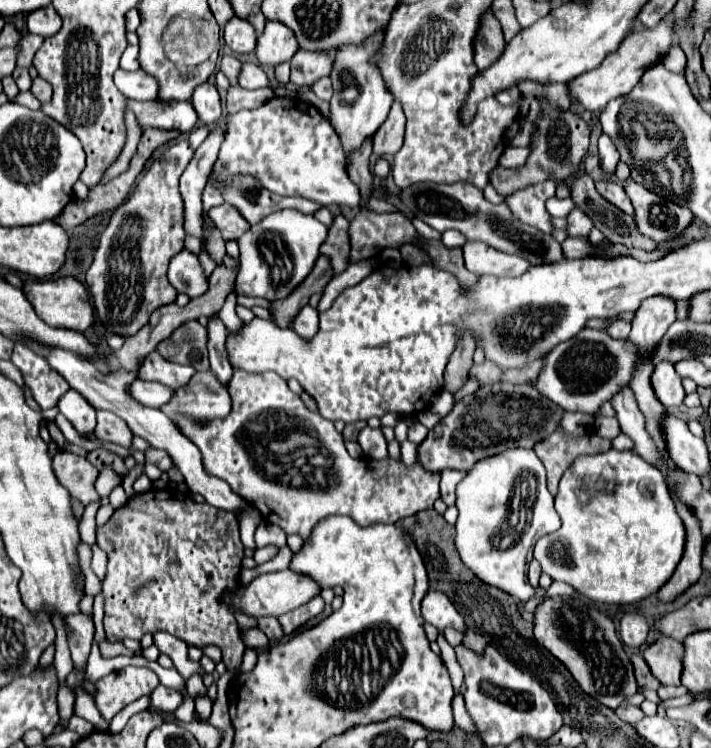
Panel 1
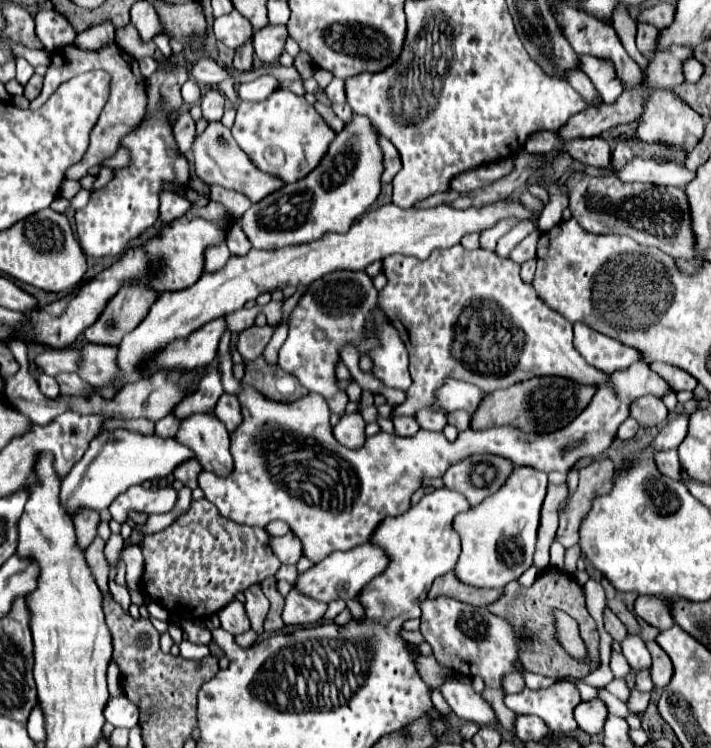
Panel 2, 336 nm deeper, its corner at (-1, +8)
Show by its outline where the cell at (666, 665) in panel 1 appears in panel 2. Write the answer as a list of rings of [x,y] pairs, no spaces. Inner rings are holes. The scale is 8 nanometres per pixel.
[[[647,642],[647,648],[653,656],[653,664],[651,664],[651,680],[655,688],[665,688],[673,676],[673,664],[669,660],[669,656],[661,650],[661,646],[657,642]]]

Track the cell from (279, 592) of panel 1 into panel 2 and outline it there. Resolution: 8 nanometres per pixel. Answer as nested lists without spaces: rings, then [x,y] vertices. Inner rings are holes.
[[[363,544],[363,546],[351,548],[347,552],[333,552],[323,562],[319,562],[311,570],[303,572],[299,576],[299,582],[295,588],[321,602],[333,602],[337,598],[351,600],[351,598],[359,596],[359,592],[373,580],[373,576],[379,576],[381,572],[385,572],[387,564],[389,564],[389,556],[387,556],[387,552],[383,552],[383,548],[379,548],[375,544]]]

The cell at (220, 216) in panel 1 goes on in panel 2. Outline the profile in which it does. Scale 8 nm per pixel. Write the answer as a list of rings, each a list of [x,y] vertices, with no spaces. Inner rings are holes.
[[[219,186],[209,188],[209,198],[215,202],[221,202],[235,220],[239,220],[243,216],[243,212],[251,206],[251,200],[247,200],[247,196],[241,196],[241,192],[231,192],[231,190],[219,188]]]

